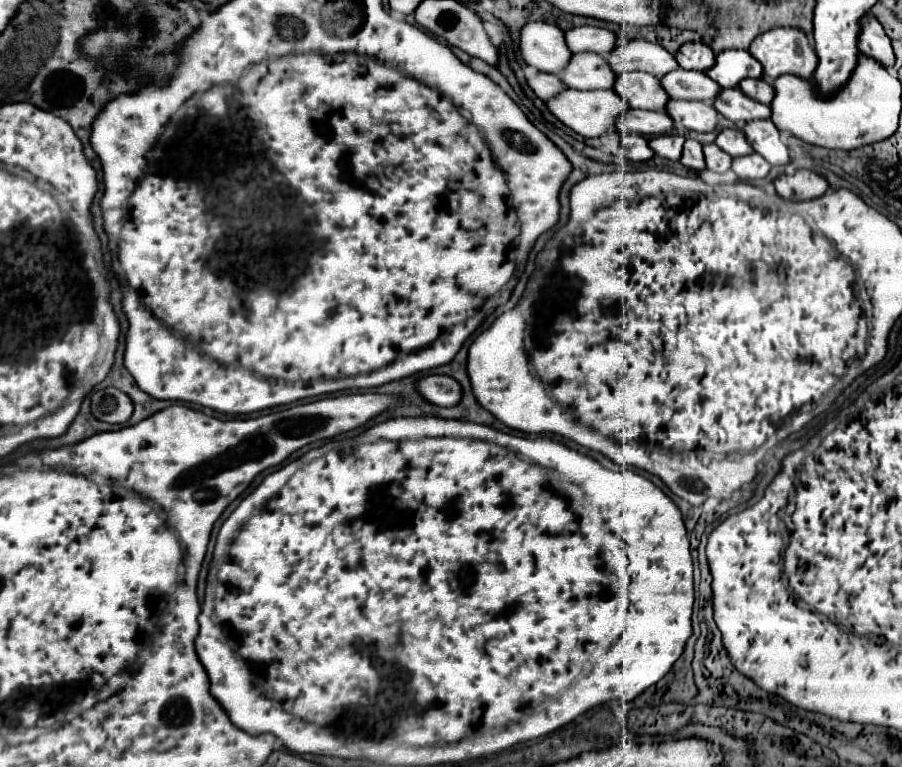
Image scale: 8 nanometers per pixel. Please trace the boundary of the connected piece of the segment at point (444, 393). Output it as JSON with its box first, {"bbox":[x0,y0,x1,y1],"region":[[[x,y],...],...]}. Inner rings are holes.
{"bbox":[415,375,461,407],"region":[[[425,375],[417,379],[415,389],[421,397],[439,407],[451,407],[461,401],[461,385],[447,375]]]}

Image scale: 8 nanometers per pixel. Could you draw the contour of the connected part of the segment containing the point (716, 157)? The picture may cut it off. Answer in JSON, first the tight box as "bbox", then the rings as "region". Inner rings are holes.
{"bbox":[703,143,731,173],"region":[[[709,143],[703,147],[705,151],[705,161],[707,161],[707,169],[715,171],[715,173],[725,173],[731,167],[731,155],[725,153],[723,149],[719,149],[715,143]]]}

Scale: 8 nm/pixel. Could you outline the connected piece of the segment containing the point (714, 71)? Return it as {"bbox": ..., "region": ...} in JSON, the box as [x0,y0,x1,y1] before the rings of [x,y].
{"bbox":[707,49,763,87],"region":[[[727,49],[715,57],[715,65],[707,69],[707,75],[721,87],[737,87],[741,79],[759,79],[763,75],[763,67],[749,51]]]}

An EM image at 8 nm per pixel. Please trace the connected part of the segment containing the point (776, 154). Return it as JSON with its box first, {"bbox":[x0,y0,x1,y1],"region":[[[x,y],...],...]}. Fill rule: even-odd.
{"bbox":[745,119,789,165],"region":[[[771,119],[749,121],[745,125],[745,135],[751,147],[763,155],[771,165],[787,165],[789,163],[789,149],[781,141],[781,135]]]}

